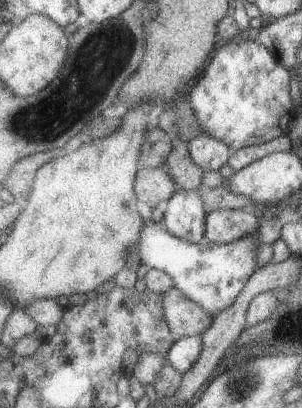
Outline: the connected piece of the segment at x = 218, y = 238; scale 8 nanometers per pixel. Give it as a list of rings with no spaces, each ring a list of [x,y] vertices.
[[[247,209],[213,210],[205,218],[203,237],[211,244],[226,244],[256,231],[259,215]]]

